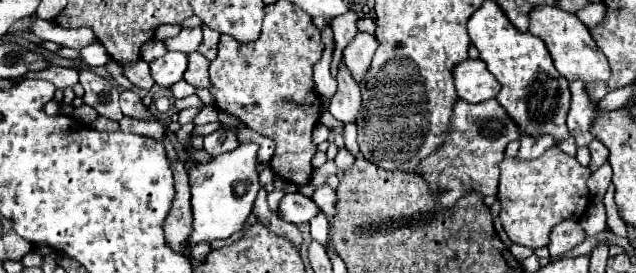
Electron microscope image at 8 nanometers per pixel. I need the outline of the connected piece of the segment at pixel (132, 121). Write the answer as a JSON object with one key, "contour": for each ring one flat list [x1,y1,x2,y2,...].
{"contour":[[125,116,121,120,121,130,123,132,133,132,133,134,141,134,141,136,151,136,157,142,163,144,163,136,165,136,165,126,157,120,143,120,143,118,129,118]]}

